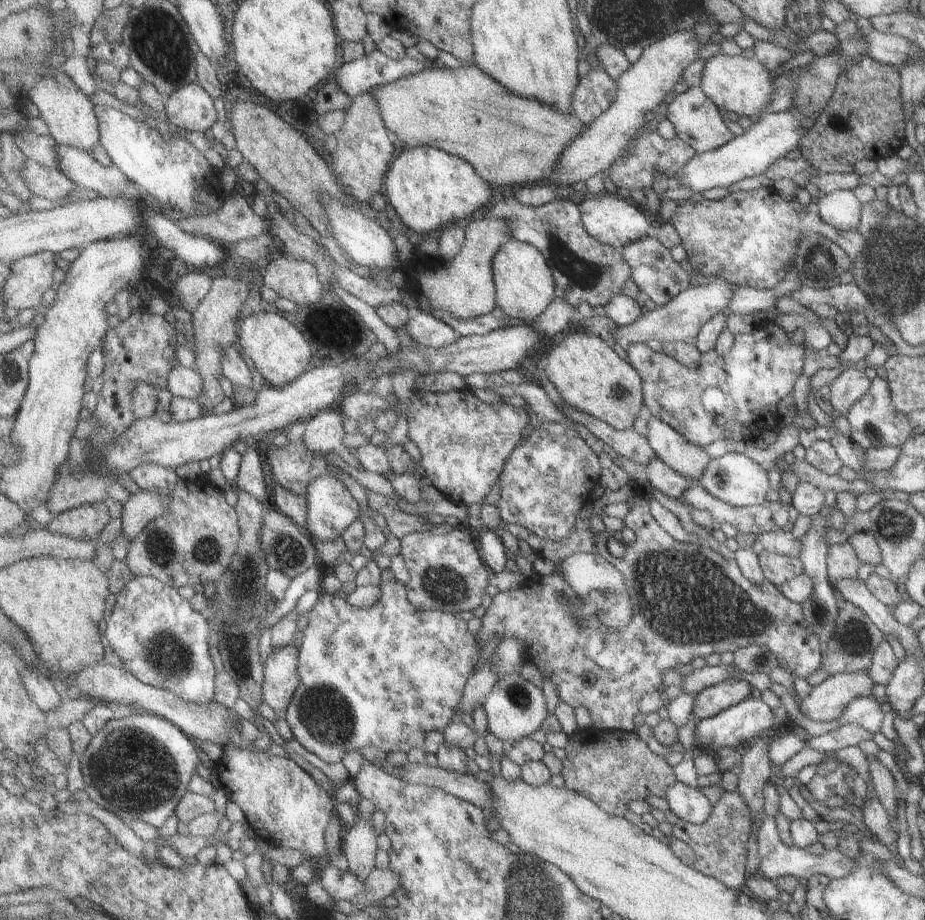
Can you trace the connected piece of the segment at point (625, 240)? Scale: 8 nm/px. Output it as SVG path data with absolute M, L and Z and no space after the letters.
M604 194L601 197L589 197L581 201L582 219L588 234L591 234L598 242L622 250L633 242L640 241L655 233L658 224L649 220L639 206L633 206L629 198L624 200L617 194Z

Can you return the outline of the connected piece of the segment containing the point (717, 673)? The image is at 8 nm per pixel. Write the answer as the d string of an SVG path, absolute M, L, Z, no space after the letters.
M720 664L719 666L705 665L699 669L693 669L691 674L684 676L684 682L679 687L683 693L700 694L705 688L724 682L731 677L731 672L741 671L732 664Z

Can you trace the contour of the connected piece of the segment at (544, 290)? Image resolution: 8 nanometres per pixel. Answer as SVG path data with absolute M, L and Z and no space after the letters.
M516 239L509 240L493 258L493 278L496 283L496 302L505 315L529 320L541 317L556 301L557 282L545 256L531 244Z

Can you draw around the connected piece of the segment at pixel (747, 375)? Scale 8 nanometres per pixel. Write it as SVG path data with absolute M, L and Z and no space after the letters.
M764 318L761 320L755 330L753 332L749 332L749 334L737 334L734 336L734 343L729 348L729 350L723 354L719 355L713 350L709 350L709 352L701 352L701 362L699 362L699 368L688 368L685 367L683 363L679 363L675 358L672 358L671 355L667 355L663 351L655 352L655 350L651 350L649 346L643 343L631 344L629 345L627 352L627 358L629 363L632 364L633 368L639 372L641 376L641 380L644 383L644 402L647 408L647 411L657 416L660 420L667 422L674 430L677 430L681 436L685 436L691 444L695 445L708 445L717 440L732 440L737 442L738 444L744 442L745 440L752 441L757 437L761 437L765 431L768 430L778 430L780 426L780 404L789 396L789 392L791 392L791 388L793 388L793 384L795 384L795 380L799 378L799 374L801 374L801 366L803 366L803 350L801 350L800 345L791 344L790 337L791 332L785 331L781 326L774 324L773 321L767 320Z

